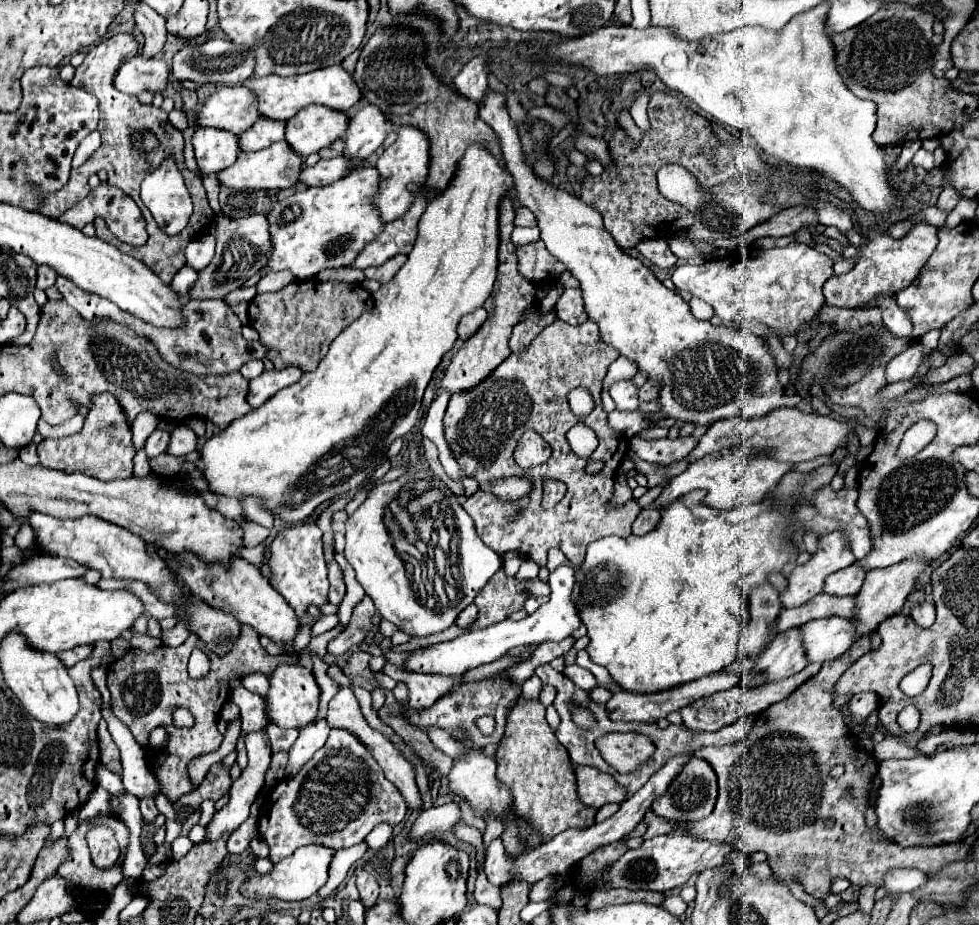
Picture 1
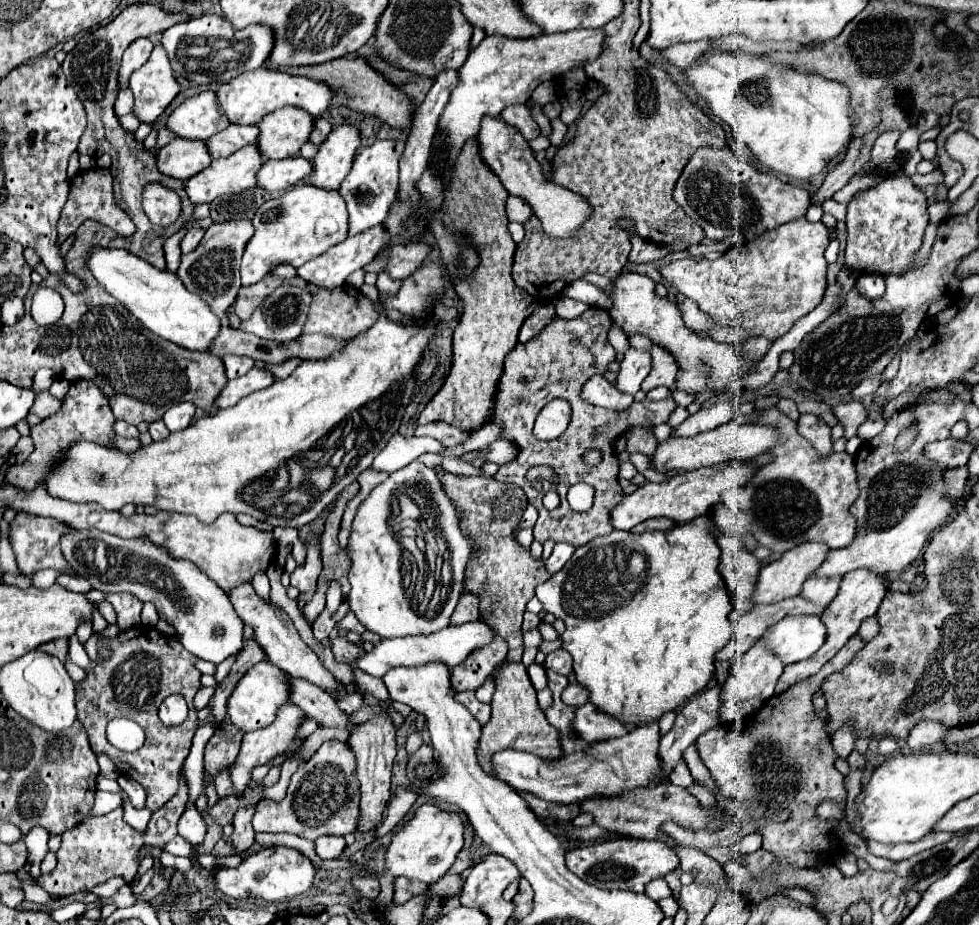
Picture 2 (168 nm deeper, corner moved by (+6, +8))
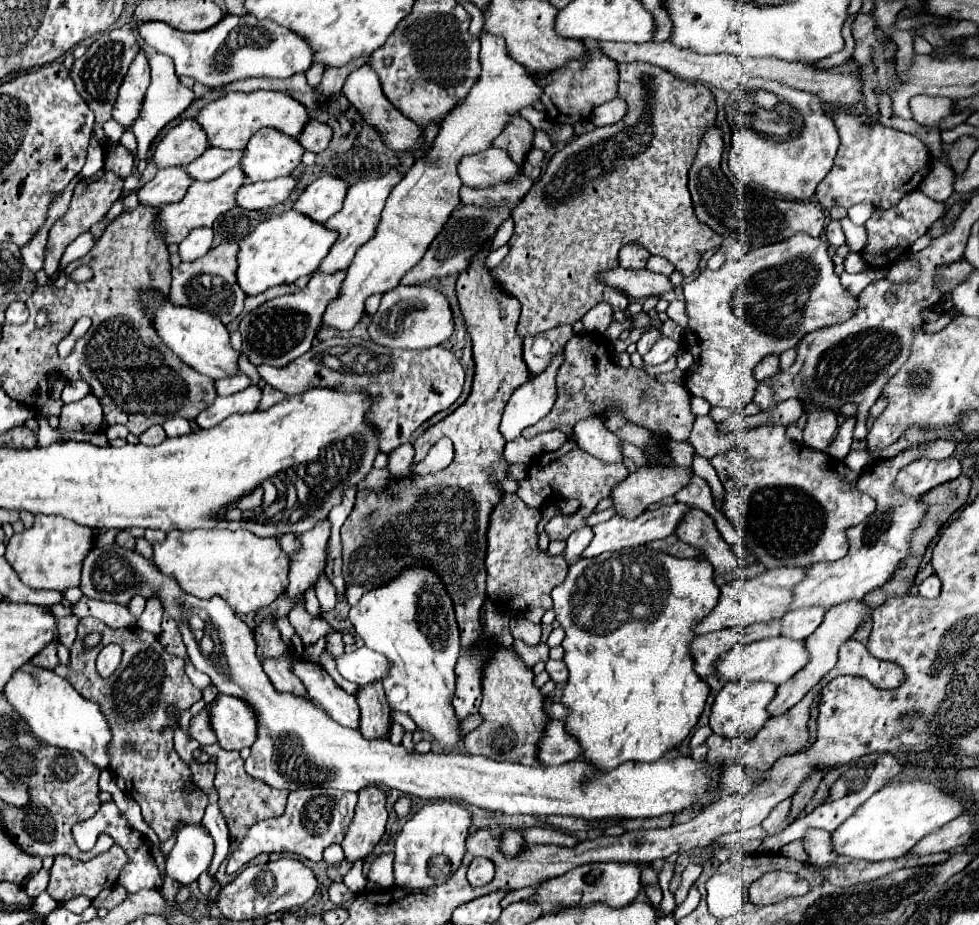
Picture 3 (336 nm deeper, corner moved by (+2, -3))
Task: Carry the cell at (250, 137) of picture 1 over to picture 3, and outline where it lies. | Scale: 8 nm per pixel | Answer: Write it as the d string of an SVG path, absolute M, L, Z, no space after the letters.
M209 148L207 152L203 152L203 156L193 160L185 170L187 170L187 176L191 176L191 180L207 182L207 180L219 178L223 172L237 166L241 156L243 152L237 152L237 150Z

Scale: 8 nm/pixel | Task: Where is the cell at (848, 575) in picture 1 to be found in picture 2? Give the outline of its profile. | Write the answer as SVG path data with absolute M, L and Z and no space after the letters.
M809 577L803 585L801 597L817 603L817 605L829 605L831 599L839 593L839 583L843 577Z

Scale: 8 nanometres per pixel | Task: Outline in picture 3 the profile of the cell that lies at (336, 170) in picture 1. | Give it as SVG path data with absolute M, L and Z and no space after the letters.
M281 176L271 182L243 184L235 194L235 204L245 210L263 210L281 204L295 188L293 176Z

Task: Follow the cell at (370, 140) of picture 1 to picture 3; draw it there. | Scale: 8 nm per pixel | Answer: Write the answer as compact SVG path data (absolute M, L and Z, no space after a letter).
M323 176L303 190L303 194L293 204L293 210L319 224L325 224L325 220L329 220L343 206L345 192L347 182L333 176Z

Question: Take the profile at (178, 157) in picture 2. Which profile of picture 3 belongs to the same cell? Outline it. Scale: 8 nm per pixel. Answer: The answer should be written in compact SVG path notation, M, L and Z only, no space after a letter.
M173 166L173 168L163 168L157 172L157 176L141 186L139 190L139 204L159 208L171 202L179 202L187 188L191 186L191 178L187 176L185 168Z

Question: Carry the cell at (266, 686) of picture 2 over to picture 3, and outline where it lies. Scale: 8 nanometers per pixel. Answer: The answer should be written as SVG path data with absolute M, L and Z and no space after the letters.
M219 694L209 706L209 720L223 750L241 750L257 738L255 714L239 698Z

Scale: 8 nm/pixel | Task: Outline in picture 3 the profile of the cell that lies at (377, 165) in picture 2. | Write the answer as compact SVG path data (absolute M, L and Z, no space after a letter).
M391 170L387 174L383 174L381 178L377 180L359 180L357 184L353 184L349 190L347 190L347 196L345 196L345 202L343 202L343 208L331 216L325 224L327 228L333 228L333 232L337 232L337 240L335 244L331 246L331 252L323 258L323 264L319 264L319 268L315 270L317 274L335 274L335 272L341 272L345 270L353 256L355 256L355 250L365 244L373 234L375 234L375 228L379 224L379 218L381 218L381 212L383 212L383 206L385 206L385 200L391 192L391 188L395 184L399 184L401 180L401 174L397 170Z

